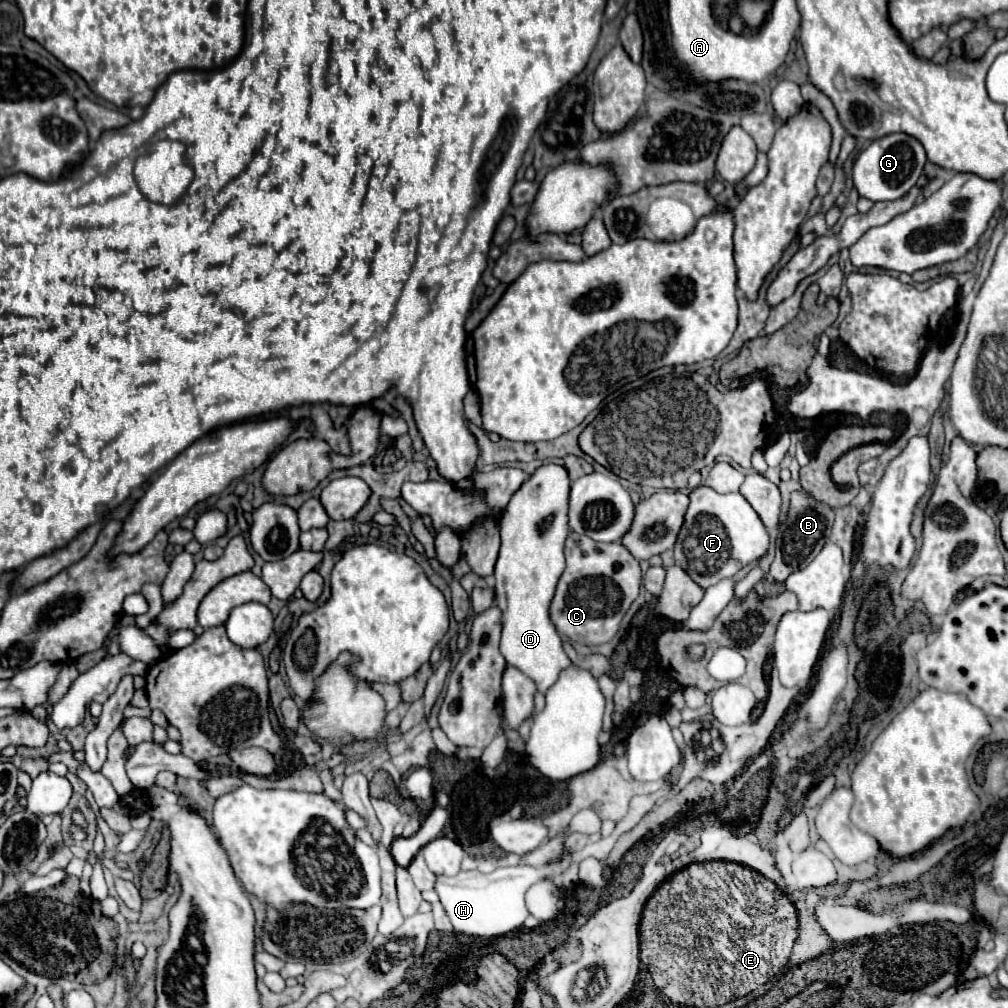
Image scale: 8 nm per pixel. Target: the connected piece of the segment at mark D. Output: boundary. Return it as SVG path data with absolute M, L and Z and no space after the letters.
M541 465L513 493L501 515L501 551L495 565L495 605L503 611L501 653L507 665L531 677L541 693L559 679L565 667L571 667L561 637L549 619L549 603L565 569L563 545L569 535L569 487L571 479L563 465Z

